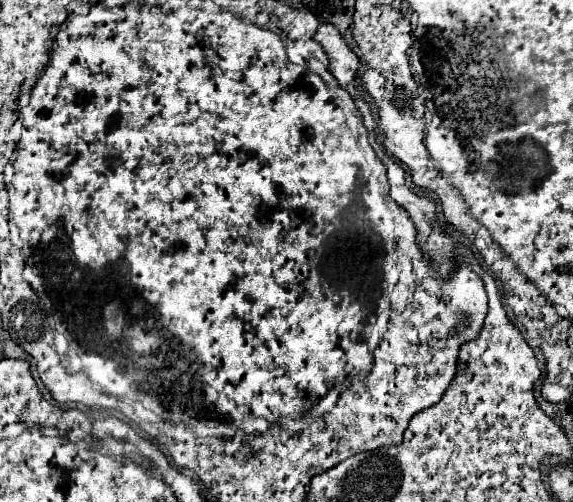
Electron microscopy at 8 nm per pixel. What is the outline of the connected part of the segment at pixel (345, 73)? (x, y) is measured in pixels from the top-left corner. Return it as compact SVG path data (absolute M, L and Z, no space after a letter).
M320 25L320 29L314 35L314 41L322 45L330 59L330 73L336 77L342 89L346 89L352 97L358 95L356 87L356 73L360 69L360 59L356 53L344 43L340 33L336 31L334 25Z

